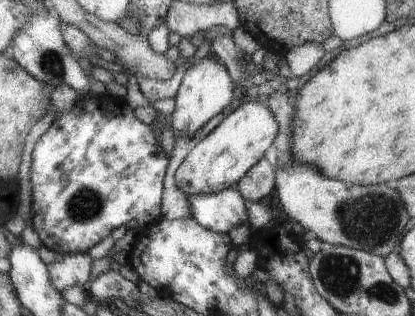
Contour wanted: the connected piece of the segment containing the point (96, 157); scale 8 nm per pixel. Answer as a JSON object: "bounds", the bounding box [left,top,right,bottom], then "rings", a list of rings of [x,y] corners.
{"bounds":[30,93,169,253],"rings":[[[89,93],[77,100],[76,104],[68,110],[64,110],[44,135],[36,142],[34,152],[32,155],[32,170],[30,170],[30,180],[32,181],[32,220],[33,228],[38,232],[39,238],[43,245],[54,252],[66,253],[86,253],[92,246],[98,244],[108,237],[112,230],[129,221],[136,222],[137,227],[149,225],[150,223],[157,222],[161,218],[161,205],[164,193],[164,180],[169,164],[169,158],[162,144],[158,140],[157,128],[143,124],[140,120],[136,119],[132,108],[129,106],[126,99],[121,97],[112,97],[110,94],[95,97]]]}

